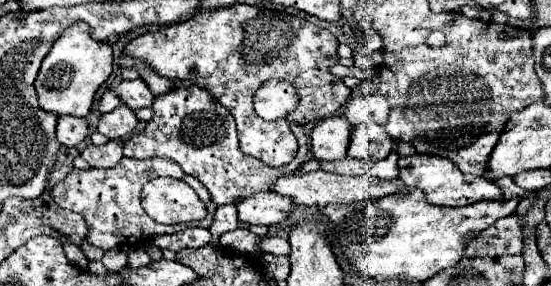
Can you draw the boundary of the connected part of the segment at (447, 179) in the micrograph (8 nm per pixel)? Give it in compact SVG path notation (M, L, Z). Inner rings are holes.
M413 154L413 156L399 158L399 180L405 186L421 188L427 200L437 206L469 206L481 200L503 200L503 192L497 184L481 176L461 174L459 168L455 168L455 164L451 164L449 160L443 160L441 156Z

